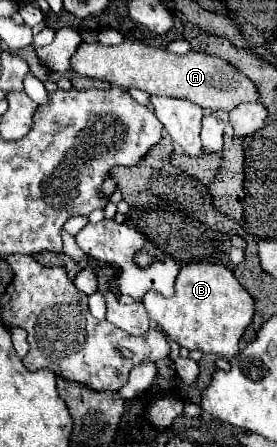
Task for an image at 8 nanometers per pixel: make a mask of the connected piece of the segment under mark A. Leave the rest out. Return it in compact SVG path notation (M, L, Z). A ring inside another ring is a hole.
M124 40L120 46L104 46L104 44L80 44L74 58L70 58L70 68L88 78L104 80L112 86L122 88L138 88L148 92L150 96L172 96L190 100L204 110L232 110L240 102L256 102L258 92L254 84L238 74L234 66L228 62L188 52L186 56L174 56L162 48L146 46L136 40Z

